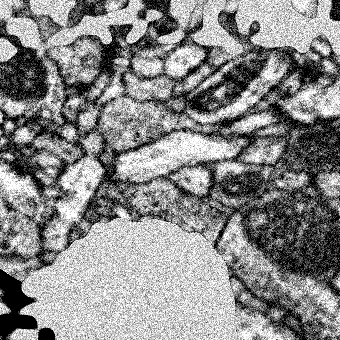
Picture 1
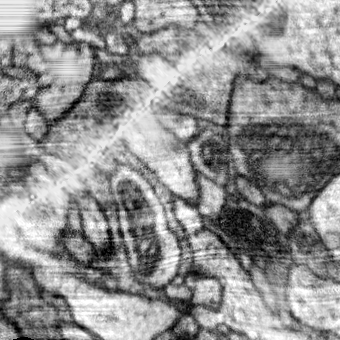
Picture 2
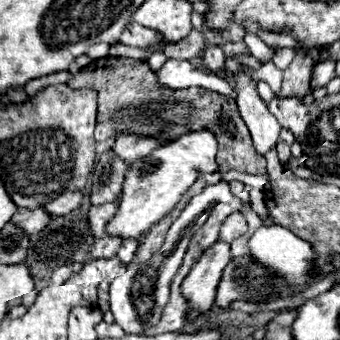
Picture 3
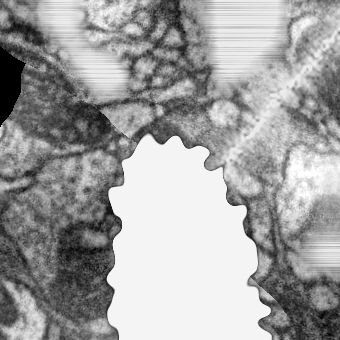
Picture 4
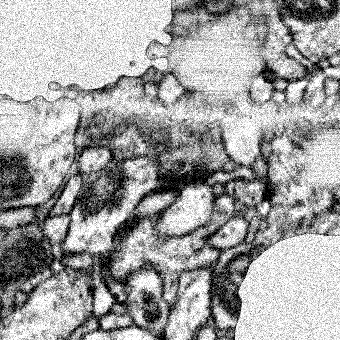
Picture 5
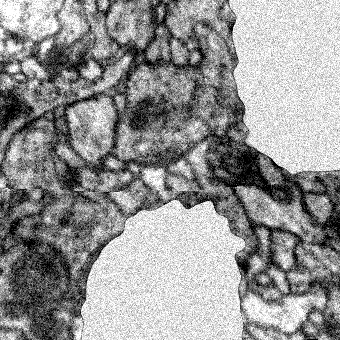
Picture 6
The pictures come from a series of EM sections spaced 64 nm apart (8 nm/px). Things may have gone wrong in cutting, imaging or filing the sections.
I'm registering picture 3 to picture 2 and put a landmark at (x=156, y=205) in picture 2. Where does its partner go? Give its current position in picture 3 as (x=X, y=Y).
(x=176, y=223)

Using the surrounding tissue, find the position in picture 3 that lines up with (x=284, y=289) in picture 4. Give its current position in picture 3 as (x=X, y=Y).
(x=61, y=231)

